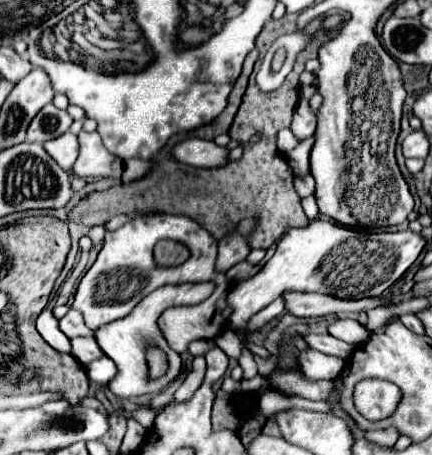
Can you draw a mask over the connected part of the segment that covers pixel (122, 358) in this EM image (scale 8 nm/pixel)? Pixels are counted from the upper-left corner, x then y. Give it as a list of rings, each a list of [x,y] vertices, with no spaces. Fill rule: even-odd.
[[[211,281],[207,283],[181,283],[181,285],[163,285],[159,289],[155,289],[153,293],[149,293],[143,301],[139,301],[139,305],[133,309],[133,313],[129,313],[127,317],[119,319],[119,321],[111,321],[111,325],[103,325],[95,331],[95,339],[99,343],[99,347],[103,349],[103,353],[115,361],[117,365],[117,373],[115,377],[109,381],[109,389],[123,399],[129,397],[139,397],[139,395],[147,395],[147,393],[159,393],[163,391],[179,373],[181,373],[181,355],[175,353],[167,341],[163,341],[163,333],[159,333],[159,325],[157,319],[161,317],[161,313],[165,309],[180,305],[194,305],[207,299],[213,293],[215,285]],[[147,345],[159,345],[161,349],[167,351],[169,355],[169,371],[167,375],[163,375],[157,381],[147,381],[147,363],[145,363],[145,347]]]

